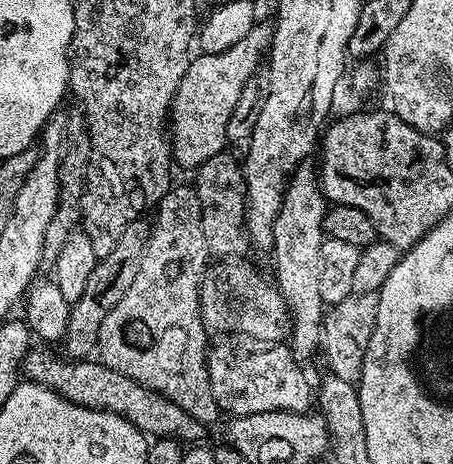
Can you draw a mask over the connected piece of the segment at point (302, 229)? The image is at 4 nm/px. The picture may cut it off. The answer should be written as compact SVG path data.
M303 162L292 172L273 224L272 254L276 264L274 280L288 306L290 333L288 346L297 362L304 364L321 347L326 307L319 295L319 273L322 272L321 244L324 239L324 216L327 199L319 186L315 167Z

